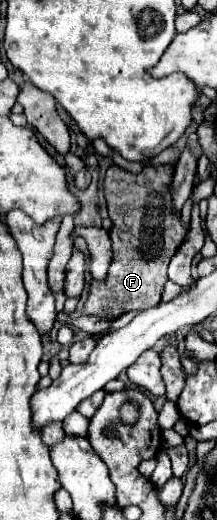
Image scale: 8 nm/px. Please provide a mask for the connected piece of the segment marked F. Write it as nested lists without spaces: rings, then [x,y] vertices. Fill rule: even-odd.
[[[145,166],[139,174],[111,174],[113,176],[105,176],[103,190],[109,218],[113,220],[113,230],[109,232],[113,262],[105,280],[89,284],[89,298],[81,310],[85,316],[105,320],[115,320],[131,310],[151,308],[161,300],[167,282],[167,266],[189,232],[189,224],[181,222],[181,214],[175,212],[169,192],[173,166]]]

